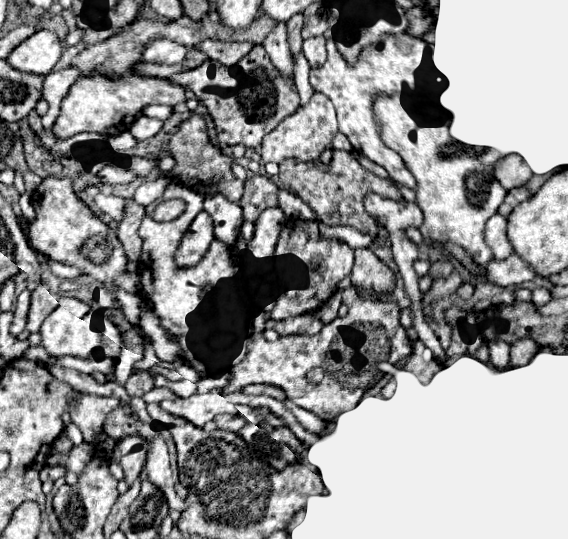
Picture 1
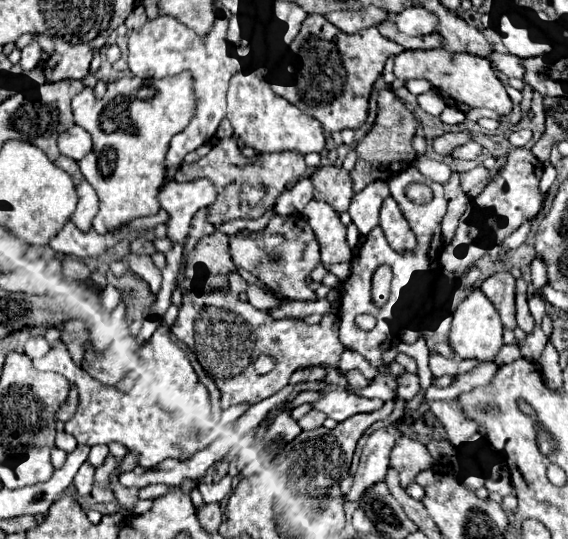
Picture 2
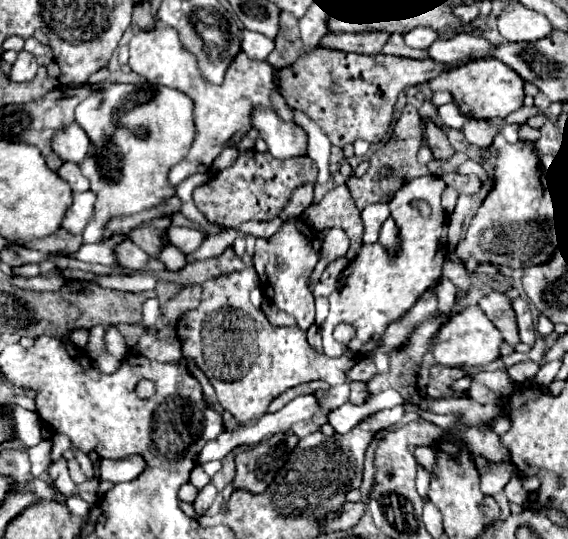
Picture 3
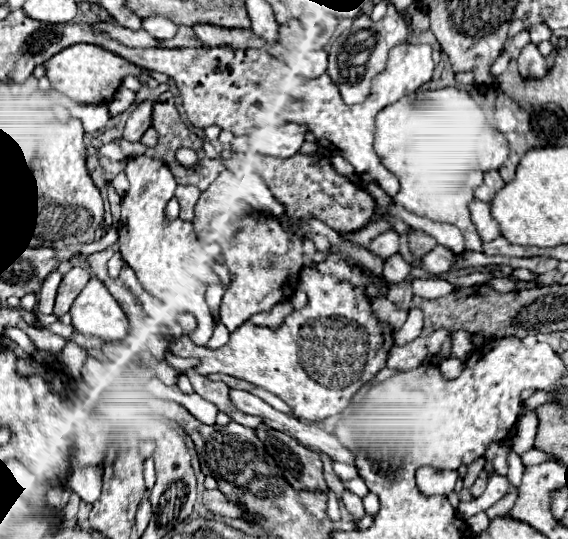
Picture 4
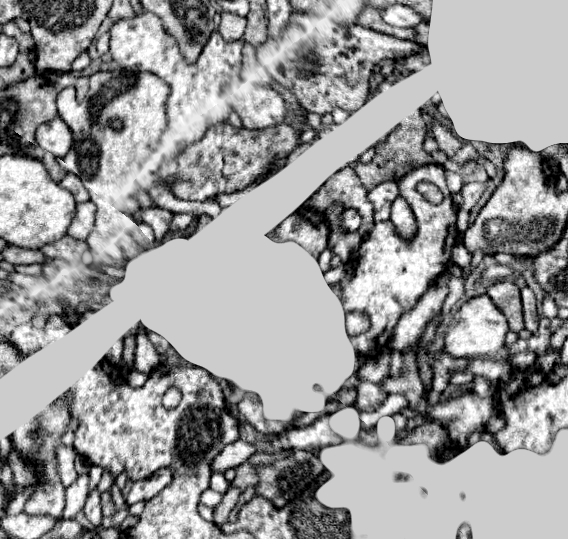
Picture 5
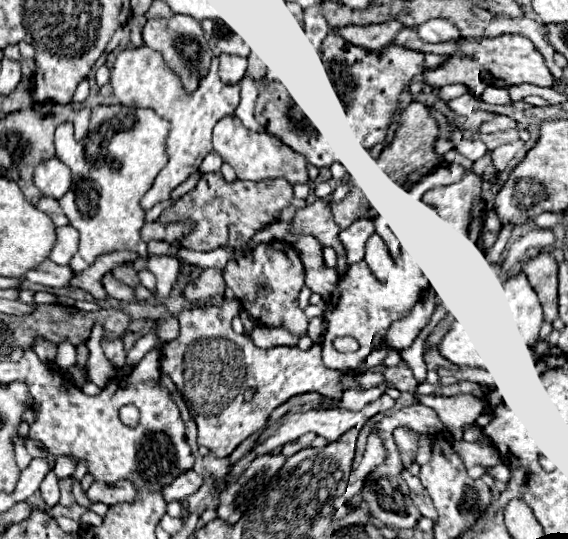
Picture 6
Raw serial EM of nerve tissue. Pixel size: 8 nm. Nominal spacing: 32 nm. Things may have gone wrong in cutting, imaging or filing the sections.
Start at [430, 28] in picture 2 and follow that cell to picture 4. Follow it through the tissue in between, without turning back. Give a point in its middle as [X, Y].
[158, 28]

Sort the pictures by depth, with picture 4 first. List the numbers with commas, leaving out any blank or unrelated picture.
4, 3, 5, 6, 1, 2

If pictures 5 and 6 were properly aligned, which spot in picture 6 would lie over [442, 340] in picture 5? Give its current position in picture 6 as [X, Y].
[434, 345]

